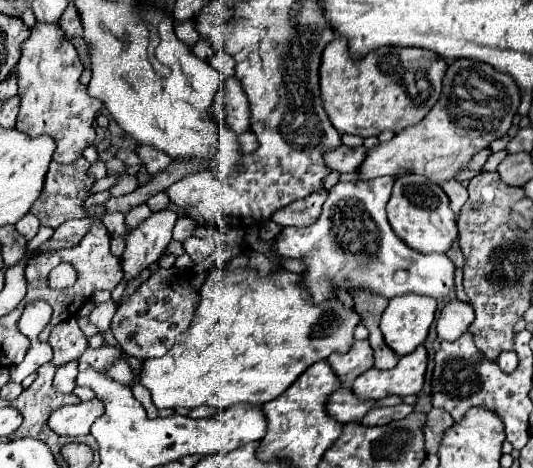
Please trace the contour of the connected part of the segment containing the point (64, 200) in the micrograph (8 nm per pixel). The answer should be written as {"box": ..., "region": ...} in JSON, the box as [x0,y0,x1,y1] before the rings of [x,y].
{"box":[30,157,96,229],"region":[[[80,157],[80,159],[76,159],[74,163],[68,163],[68,165],[60,165],[60,163],[54,163],[54,161],[50,163],[50,169],[48,169],[48,175],[46,175],[46,181],[44,181],[44,191],[42,191],[40,199],[30,209],[40,220],[42,226],[56,229],[68,219],[86,217],[84,201],[92,195],[90,189],[96,181],[94,177],[90,177],[86,173],[88,167],[90,167],[90,163],[84,157]]]}

